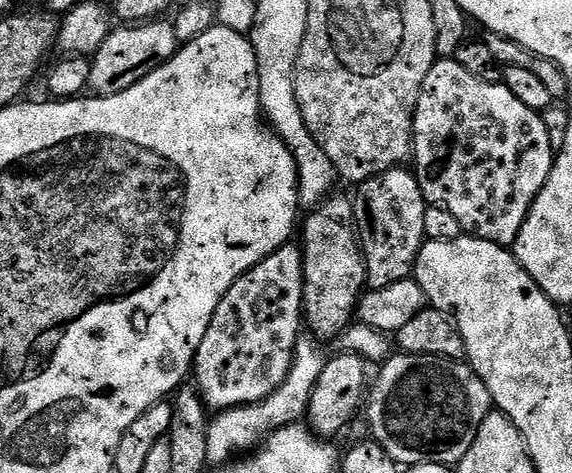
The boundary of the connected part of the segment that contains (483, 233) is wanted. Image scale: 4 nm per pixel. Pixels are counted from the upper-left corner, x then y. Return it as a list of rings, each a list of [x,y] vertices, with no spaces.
[[[453,58],[433,63],[427,80],[423,80],[413,113],[411,162],[426,203],[451,212],[468,237],[512,247],[519,228],[523,228],[523,220],[527,220],[531,204],[543,184],[547,184],[554,157],[542,115],[522,104],[501,82],[475,80],[475,76]]]

